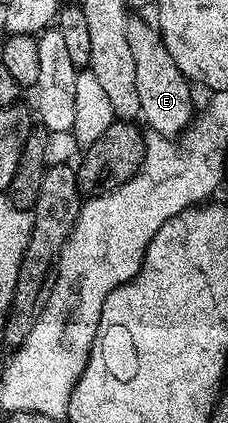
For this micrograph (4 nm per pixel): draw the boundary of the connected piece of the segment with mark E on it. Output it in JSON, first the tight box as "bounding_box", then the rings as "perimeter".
{"bounding_box":[126,16,194,138],"perimeter":[[[129,16],[126,23],[126,39],[134,58],[134,83],[138,86],[138,103],[140,104],[140,117],[149,130],[163,137],[179,138],[184,130],[194,121],[194,108],[192,109],[192,89],[188,78],[178,71],[178,63],[170,59],[170,51],[166,51],[166,43],[160,37],[160,30],[155,24],[147,25],[143,16]]]}

